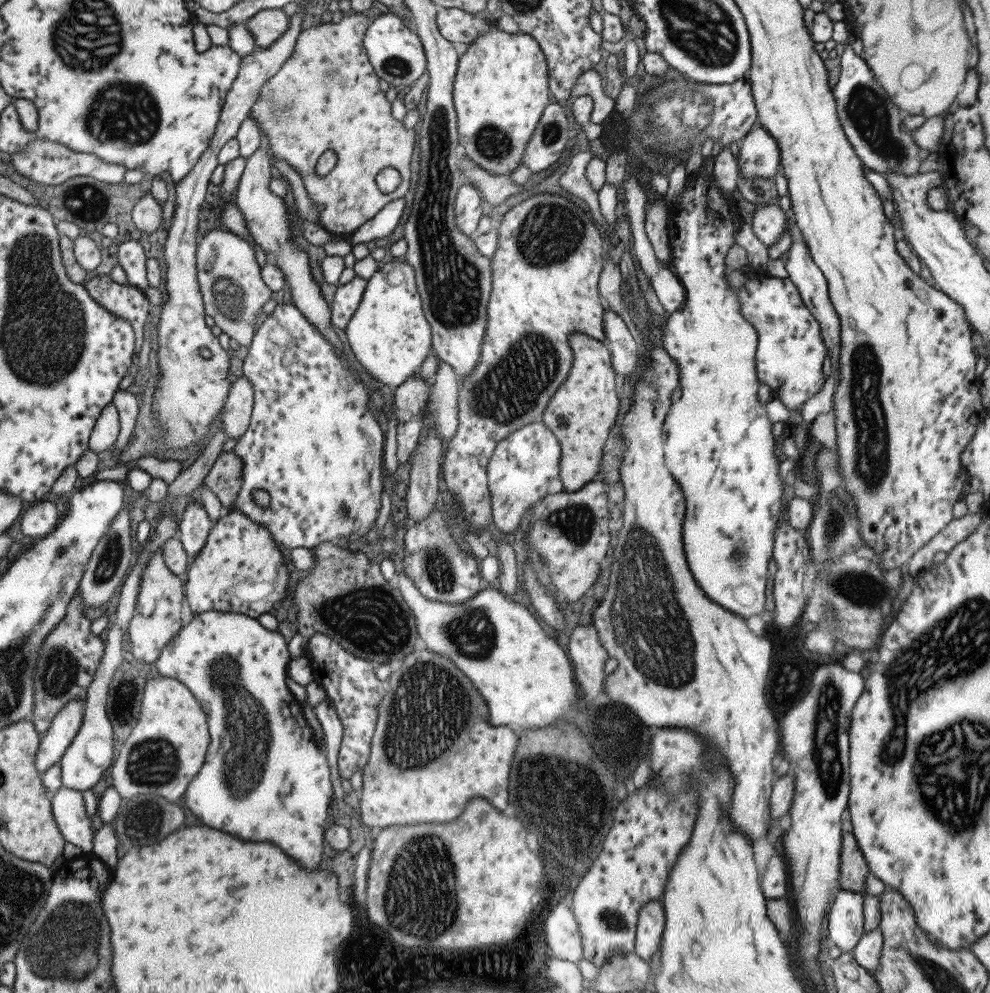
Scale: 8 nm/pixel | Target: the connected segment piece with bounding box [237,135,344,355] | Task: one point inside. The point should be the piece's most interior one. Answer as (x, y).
(269, 222)

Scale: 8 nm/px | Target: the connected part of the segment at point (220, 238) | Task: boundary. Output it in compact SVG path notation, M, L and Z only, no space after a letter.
M215 228L198 241L196 252L197 279L202 293L205 307L205 315L211 316L230 338L234 338L242 347L250 346L254 333L256 332L256 321L263 309L263 306L277 294L270 290L270 287L262 281L260 275L261 266L257 263L254 250L250 247L247 238L238 237L225 228Z

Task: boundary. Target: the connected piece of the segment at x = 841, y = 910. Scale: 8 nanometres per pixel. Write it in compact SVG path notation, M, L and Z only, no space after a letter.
M840 890L828 916L828 941L843 953L852 953L864 932L863 893Z

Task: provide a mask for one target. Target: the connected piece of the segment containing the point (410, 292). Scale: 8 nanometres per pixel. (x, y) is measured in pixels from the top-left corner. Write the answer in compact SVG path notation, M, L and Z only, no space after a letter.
M395 259L379 268L366 281L360 305L345 332L357 360L378 382L396 388L416 374L433 344L432 329L423 312L414 267L403 259Z

